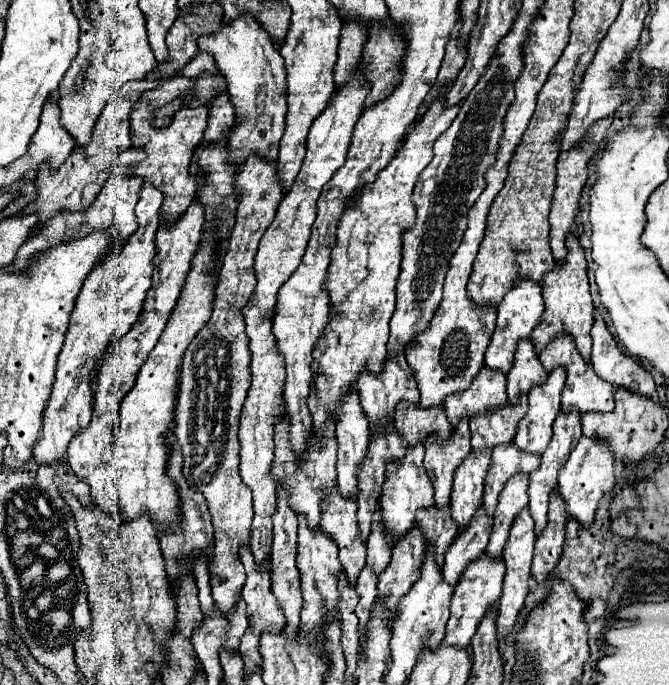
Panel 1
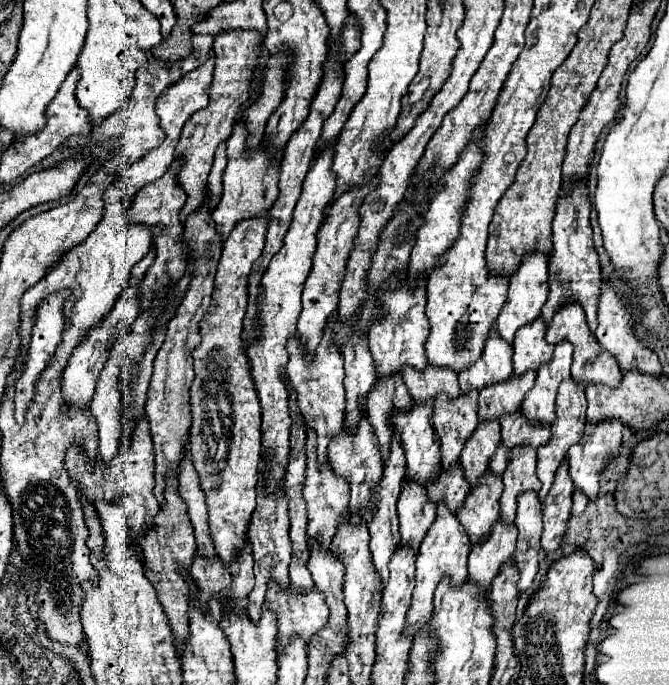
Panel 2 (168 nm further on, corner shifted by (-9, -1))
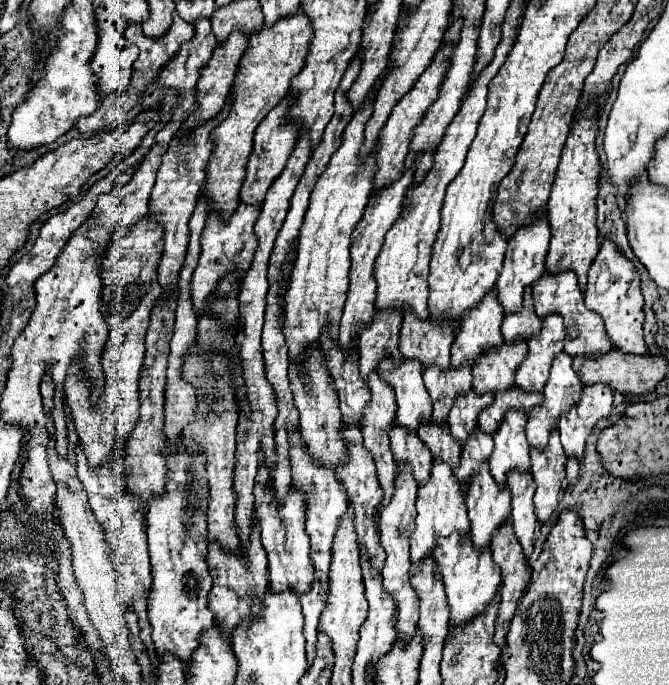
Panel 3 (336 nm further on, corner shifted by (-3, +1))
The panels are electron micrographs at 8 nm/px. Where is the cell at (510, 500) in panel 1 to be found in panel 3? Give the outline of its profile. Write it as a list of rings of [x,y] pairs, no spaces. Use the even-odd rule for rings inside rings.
[[[509,411],[493,435],[495,449],[489,459],[489,469],[499,487],[507,485],[509,471],[529,471],[529,443],[525,437],[527,415],[521,411]]]

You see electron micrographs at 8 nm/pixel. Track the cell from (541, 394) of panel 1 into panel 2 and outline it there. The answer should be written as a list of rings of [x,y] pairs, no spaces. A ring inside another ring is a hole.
[[[559,341],[555,345],[555,353],[553,353],[551,361],[541,365],[541,369],[537,369],[535,385],[525,395],[525,401],[521,403],[521,411],[531,421],[553,423],[553,417],[555,417],[555,395],[557,395],[559,383],[563,379],[571,377],[571,373],[569,373],[571,355],[573,355],[573,345],[569,341]]]

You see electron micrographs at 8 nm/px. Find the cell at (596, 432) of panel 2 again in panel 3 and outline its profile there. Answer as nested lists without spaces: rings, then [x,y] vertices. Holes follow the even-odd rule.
[[[605,385],[585,387],[579,403],[559,419],[561,445],[567,457],[583,461],[587,437],[601,419],[609,419],[613,409],[613,393]]]

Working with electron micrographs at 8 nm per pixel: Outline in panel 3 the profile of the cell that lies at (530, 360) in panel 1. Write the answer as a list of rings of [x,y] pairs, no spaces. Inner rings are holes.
[[[527,289],[525,297],[523,297],[523,309],[517,311],[515,315],[505,315],[501,333],[509,345],[515,343],[517,339],[527,341],[531,335],[539,335],[541,319],[535,315],[533,307],[535,305],[533,305],[533,297],[531,297],[531,289]]]

